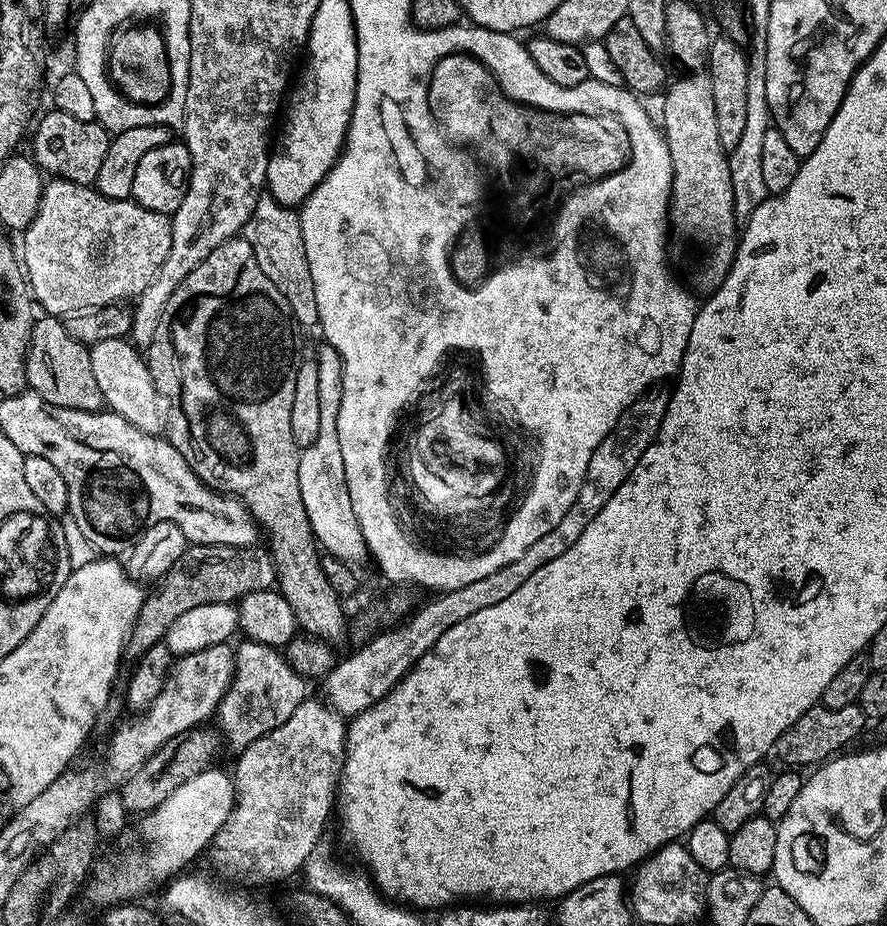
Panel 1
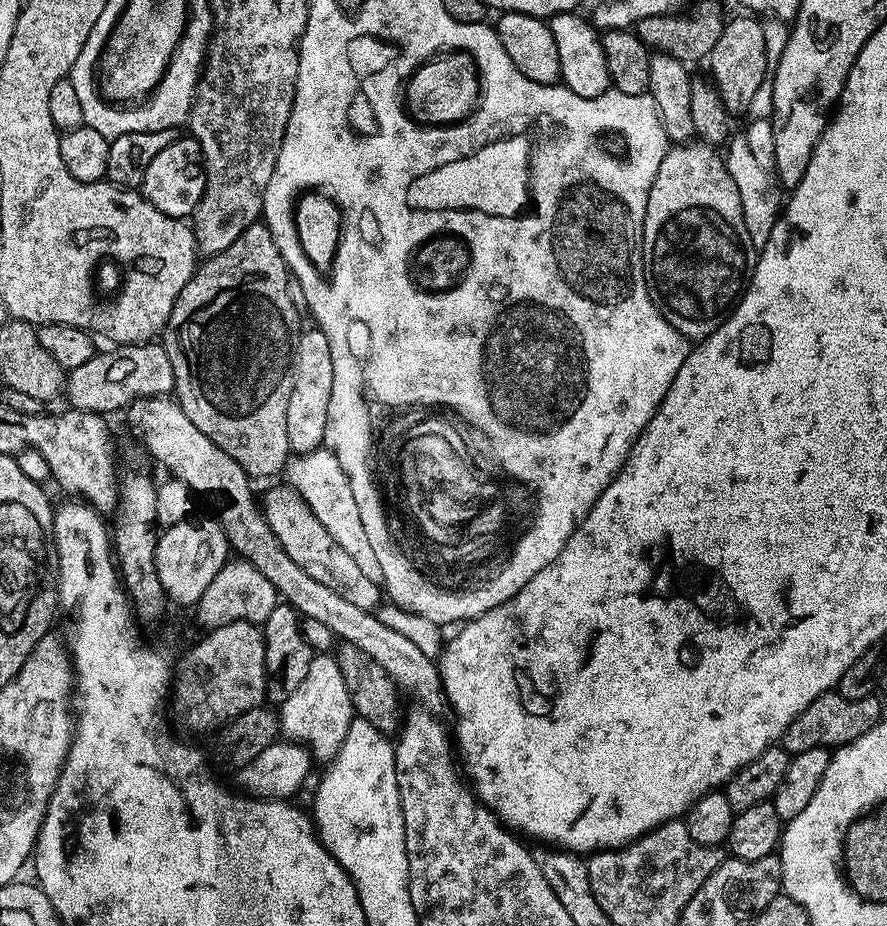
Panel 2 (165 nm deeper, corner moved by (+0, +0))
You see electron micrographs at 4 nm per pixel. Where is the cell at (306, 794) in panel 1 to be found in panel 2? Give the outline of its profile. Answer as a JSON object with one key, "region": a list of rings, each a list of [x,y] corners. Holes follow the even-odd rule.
{"region":[[[332,654],[313,655],[310,670],[306,670],[306,678],[298,682],[296,689],[278,708],[280,732],[288,735],[285,737],[289,741],[307,748],[315,759],[317,756],[323,762],[330,762],[338,754],[353,718],[350,694],[346,690],[342,670],[338,670],[336,657]]]}

